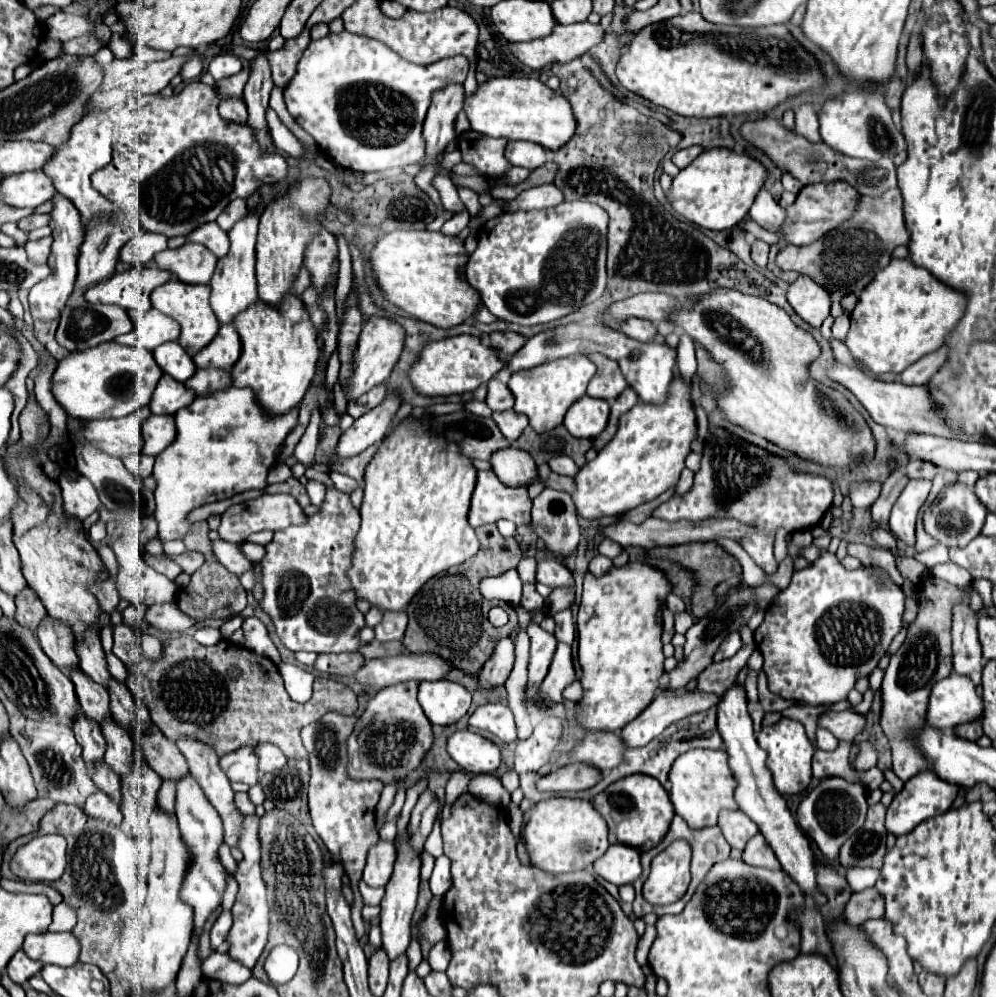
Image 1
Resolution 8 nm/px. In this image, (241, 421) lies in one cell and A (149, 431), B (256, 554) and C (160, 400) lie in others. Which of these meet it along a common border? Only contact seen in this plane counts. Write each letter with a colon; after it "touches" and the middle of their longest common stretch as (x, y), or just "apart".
A: touches (173, 440)
B: apart
C: touches (187, 406)

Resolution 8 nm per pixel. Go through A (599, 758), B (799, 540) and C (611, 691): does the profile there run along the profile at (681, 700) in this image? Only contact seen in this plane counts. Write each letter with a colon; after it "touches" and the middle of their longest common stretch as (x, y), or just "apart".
A: touches (622, 739)
B: apart
C: touches (641, 712)

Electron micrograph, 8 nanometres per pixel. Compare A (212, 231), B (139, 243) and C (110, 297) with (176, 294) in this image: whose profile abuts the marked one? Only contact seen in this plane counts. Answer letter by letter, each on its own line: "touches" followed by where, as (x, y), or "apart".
A: apart
B: apart
C: touches (154, 289)

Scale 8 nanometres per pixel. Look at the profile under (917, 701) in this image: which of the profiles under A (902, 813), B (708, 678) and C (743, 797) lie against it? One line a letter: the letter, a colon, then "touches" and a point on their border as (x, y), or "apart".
A: touches (917, 772)
B: apart
C: apart

